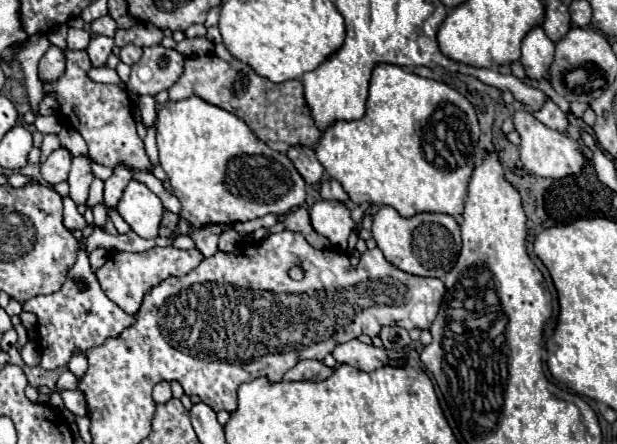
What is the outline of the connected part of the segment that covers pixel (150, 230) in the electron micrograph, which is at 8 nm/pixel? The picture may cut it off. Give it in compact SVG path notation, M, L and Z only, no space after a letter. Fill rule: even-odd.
M131 180L123 192L123 198L117 206L121 218L131 226L141 238L155 238L161 226L163 216L161 200L143 184Z

